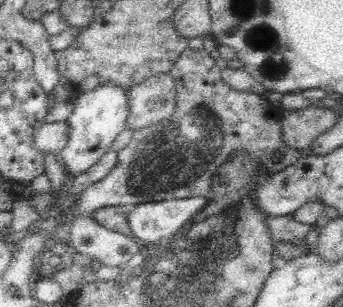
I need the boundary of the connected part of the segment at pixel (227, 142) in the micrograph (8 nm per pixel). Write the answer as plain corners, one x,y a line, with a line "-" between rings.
188,47
184,50
183,54
179,56
179,59
175,62
175,65
170,70
171,75
175,80
175,87
177,90
177,105
175,111
172,113
169,119
161,120
159,123
154,125
150,125
138,130
135,130
132,133
130,142
124,147
124,149
119,150
116,156
116,164
110,168
110,172
104,176
104,178
100,178
100,180
96,180
94,184
90,184
88,188
85,188
75,202
68,206
66,210
63,210
60,214
60,225
72,226
74,224
73,220
75,218
81,217
82,215
87,215
88,213
92,213
99,208
104,208
112,205
134,205
134,204
142,204
142,202
158,202
160,200
166,199
185,199
188,197
206,197
208,196
208,188
210,188
210,184
212,184
212,176
214,176
214,172
216,172
216,168
232,154
232,152
238,152
238,150
243,150
243,152
249,152
250,156
253,156
255,160
259,160
261,162
261,166
263,168
267,168
267,170
271,170
271,172
277,173
279,170
298,162
304,155
301,151
296,149
286,148
286,145
280,141
280,125
279,117
281,114
281,108
277,104
272,104
267,101
265,95
256,95
254,93
242,92
233,89
230,85
227,85
223,78
221,77
221,70
216,67
216,54
213,52
208,52
206,49
201,48
198,50
192,50

